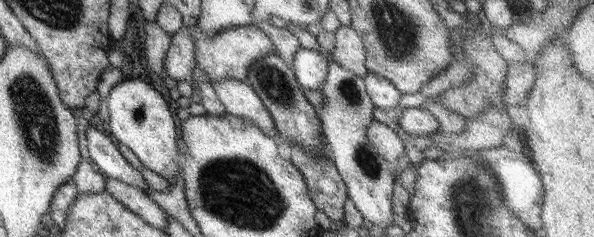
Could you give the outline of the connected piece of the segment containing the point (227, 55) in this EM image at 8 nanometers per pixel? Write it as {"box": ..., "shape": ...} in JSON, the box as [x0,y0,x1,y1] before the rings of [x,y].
{"box":[191,26,275,84],"shape":[[[194,26],[191,27],[191,41],[193,41],[195,68],[203,71],[203,75],[211,84],[229,78],[245,82],[247,68],[251,66],[253,60],[257,60],[256,58],[261,55],[275,55],[271,41],[256,26],[235,26],[235,28],[219,30],[213,36],[203,36],[203,32]]]}

